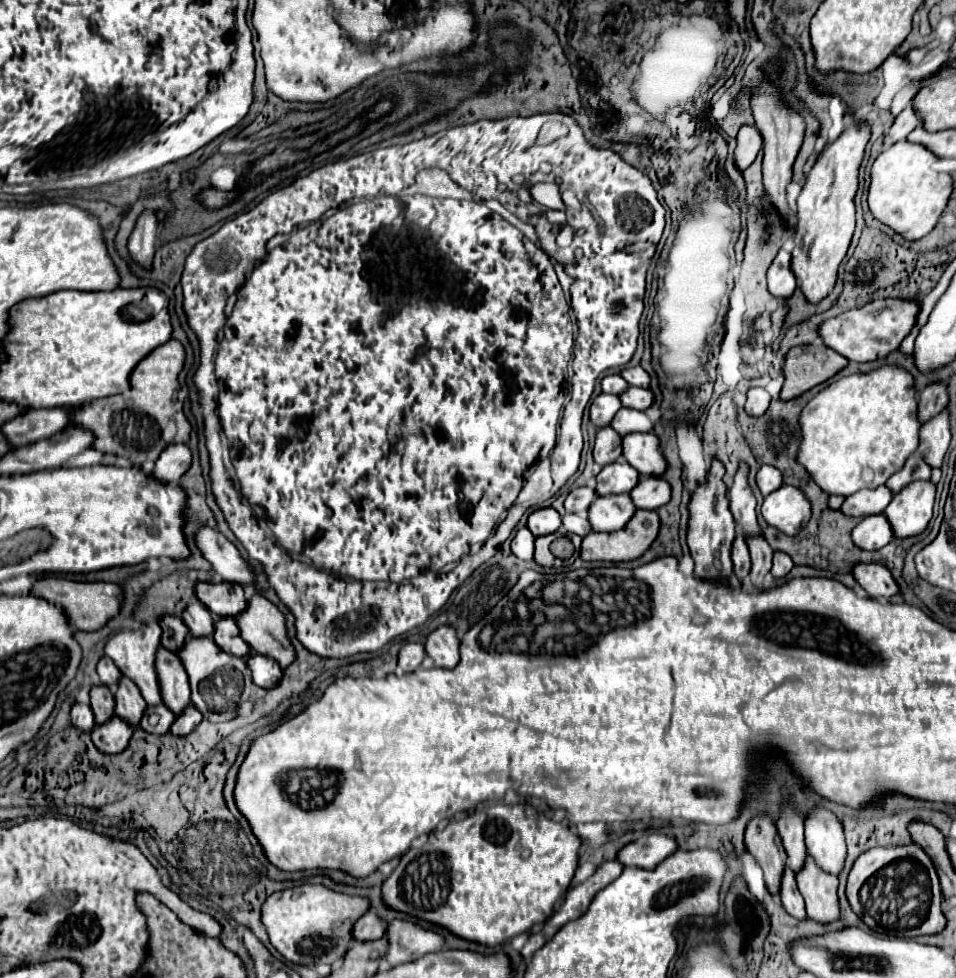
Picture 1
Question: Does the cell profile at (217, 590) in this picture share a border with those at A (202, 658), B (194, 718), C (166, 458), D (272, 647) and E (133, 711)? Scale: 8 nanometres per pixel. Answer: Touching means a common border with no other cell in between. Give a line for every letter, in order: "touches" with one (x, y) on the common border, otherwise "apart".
A: apart
B: apart
C: apart
D: touches (243, 609)
E: apart

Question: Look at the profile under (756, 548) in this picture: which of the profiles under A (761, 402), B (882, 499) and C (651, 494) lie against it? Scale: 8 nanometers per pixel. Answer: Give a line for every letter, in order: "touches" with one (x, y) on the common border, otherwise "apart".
A: apart
B: apart
C: apart

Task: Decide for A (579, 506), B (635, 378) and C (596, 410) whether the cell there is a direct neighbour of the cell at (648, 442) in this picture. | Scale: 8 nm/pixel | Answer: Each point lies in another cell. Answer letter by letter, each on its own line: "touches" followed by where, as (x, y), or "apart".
A: apart
B: apart
C: apart

